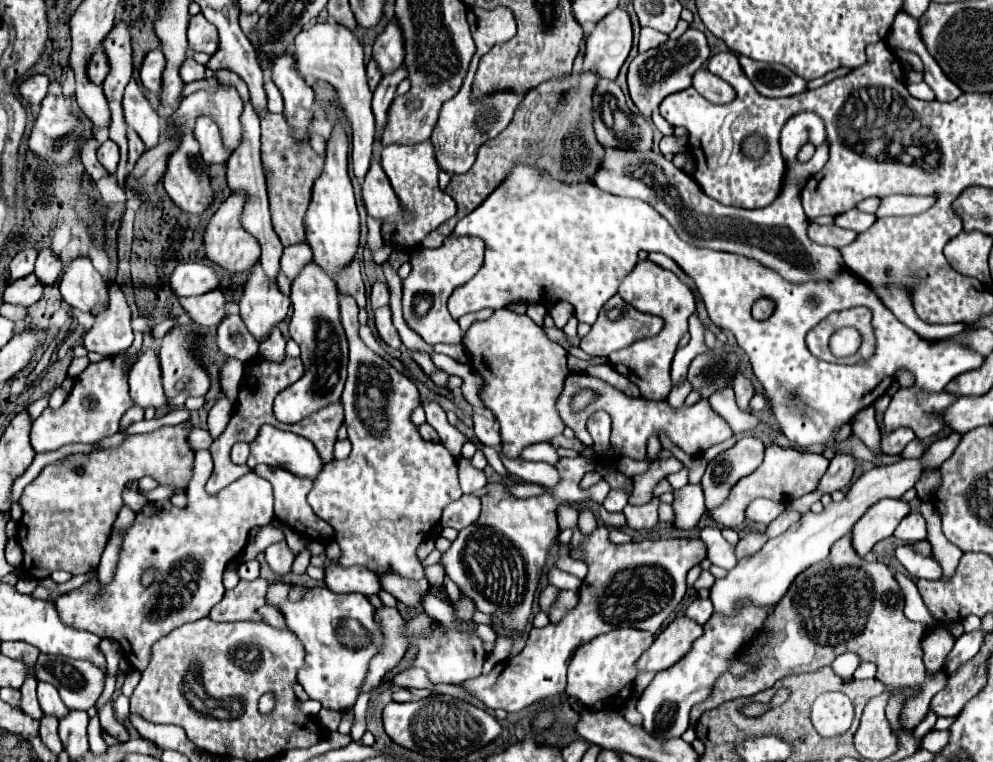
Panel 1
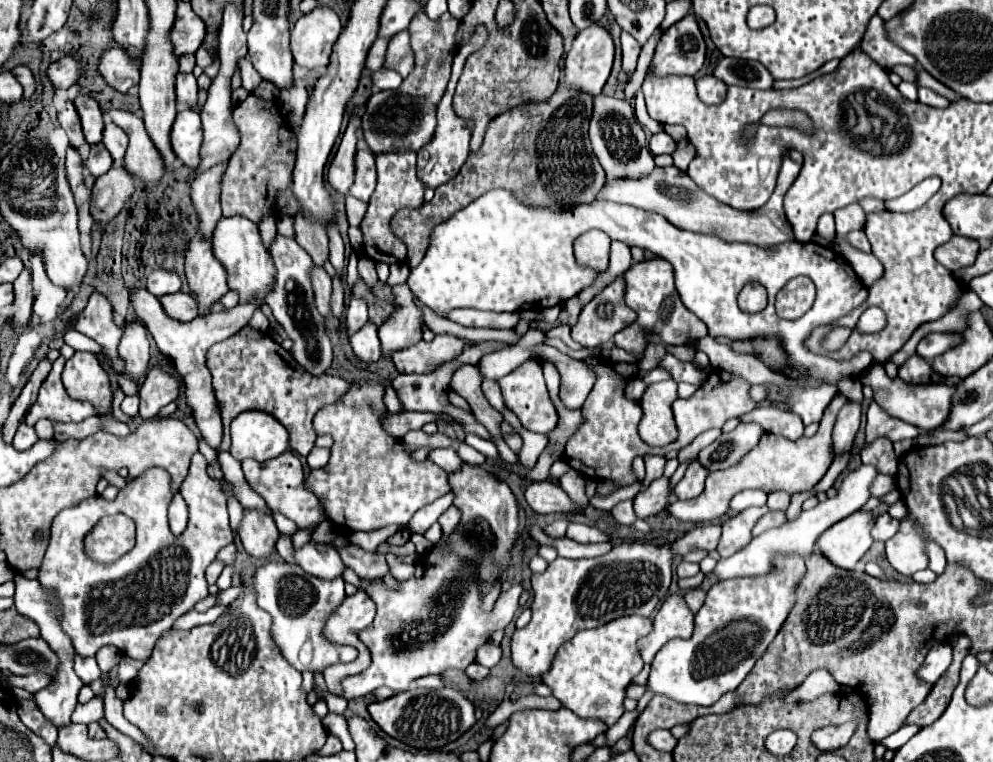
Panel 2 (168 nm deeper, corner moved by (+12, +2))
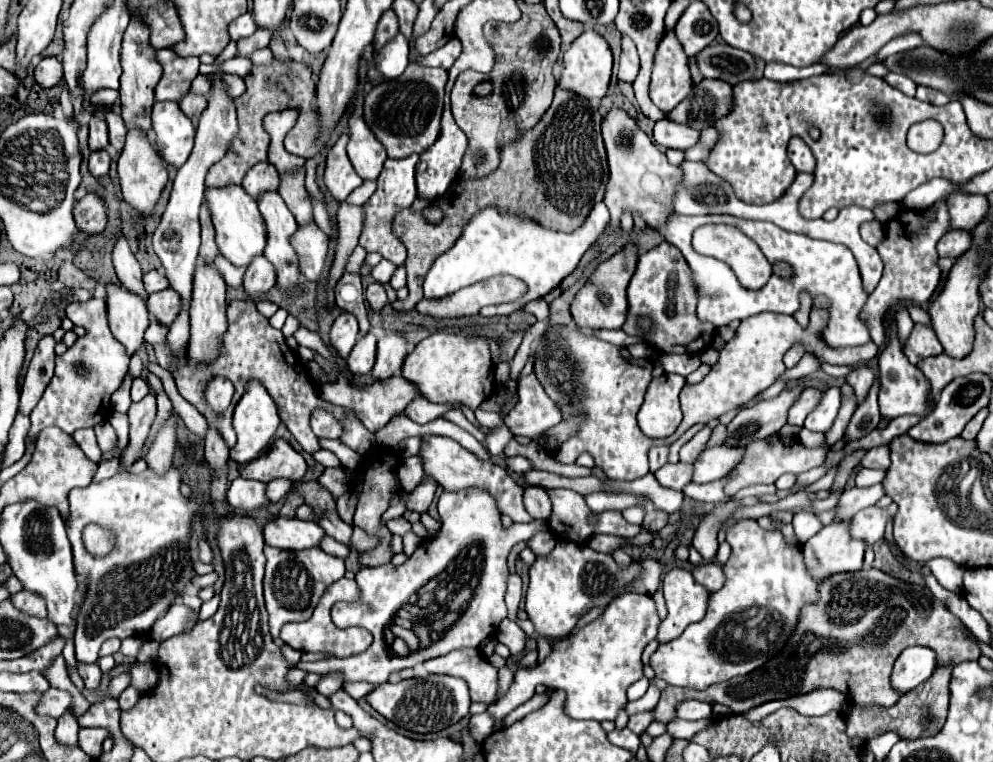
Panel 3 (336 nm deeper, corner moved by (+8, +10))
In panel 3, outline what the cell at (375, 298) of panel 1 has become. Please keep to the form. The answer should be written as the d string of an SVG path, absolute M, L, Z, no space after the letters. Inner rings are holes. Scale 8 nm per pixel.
M344 311L344 313L334 321L332 331L330 331L330 341L332 341L334 349L338 351L338 355L340 355L342 359L346 359L348 353L352 351L352 347L354 347L354 343L356 343L356 339L358 339L358 331L360 331L358 319L356 319L356 315L352 315L352 313L346 313L346 311Z

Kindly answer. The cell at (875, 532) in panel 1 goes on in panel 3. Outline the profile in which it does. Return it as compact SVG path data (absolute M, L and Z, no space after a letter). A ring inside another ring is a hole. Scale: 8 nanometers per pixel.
M850 521L824 525L812 539L802 545L808 573L820 581L842 571L858 571L864 563L864 541L850 537Z

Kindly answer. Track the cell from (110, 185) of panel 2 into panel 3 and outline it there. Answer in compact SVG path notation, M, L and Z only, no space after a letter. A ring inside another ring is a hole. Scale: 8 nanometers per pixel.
M88 193L84 199L80 199L74 207L74 219L78 221L78 227L86 233L102 233L102 229L108 223L108 207L102 197L96 193Z

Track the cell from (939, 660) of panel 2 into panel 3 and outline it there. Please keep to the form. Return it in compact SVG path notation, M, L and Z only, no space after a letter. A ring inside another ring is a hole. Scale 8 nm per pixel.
M908 647L900 653L892 671L892 687L908 693L936 671L936 653L928 647Z

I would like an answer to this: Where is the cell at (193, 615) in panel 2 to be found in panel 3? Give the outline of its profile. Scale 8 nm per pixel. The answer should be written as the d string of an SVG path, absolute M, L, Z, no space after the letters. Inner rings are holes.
M178 601L178 603L174 603L170 607L170 611L162 619L158 619L154 623L150 637L156 643L162 643L164 639L168 639L172 635L182 633L188 623L196 623L196 621L198 621L198 613L196 611L188 611L188 607Z

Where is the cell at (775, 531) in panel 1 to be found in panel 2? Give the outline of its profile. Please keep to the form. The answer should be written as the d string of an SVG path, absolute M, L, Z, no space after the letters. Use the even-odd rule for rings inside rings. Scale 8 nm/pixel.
M772 491L768 495L768 507L770 507L770 511L776 511L776 509L786 511L788 503L790 503L790 493L786 493L786 491Z

